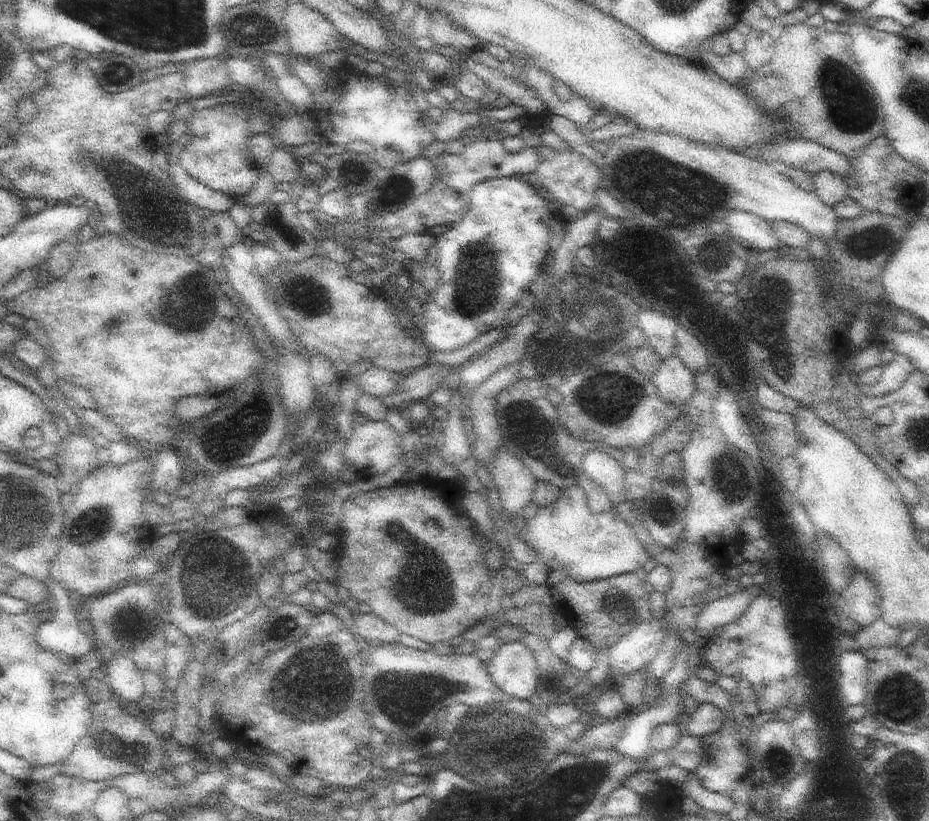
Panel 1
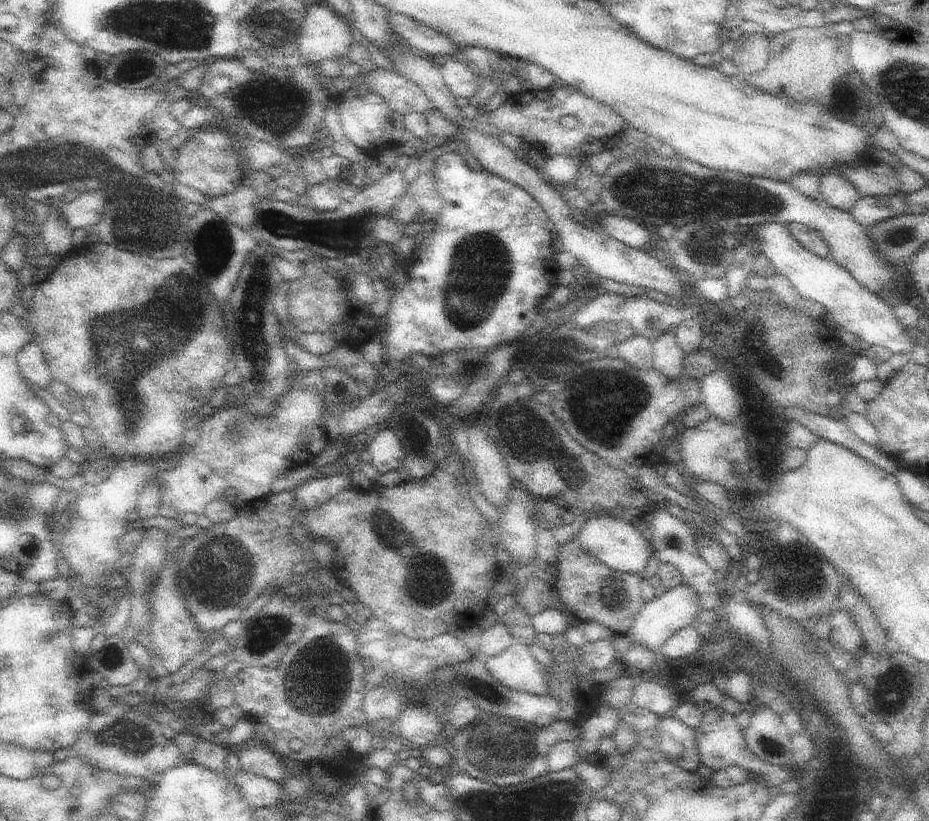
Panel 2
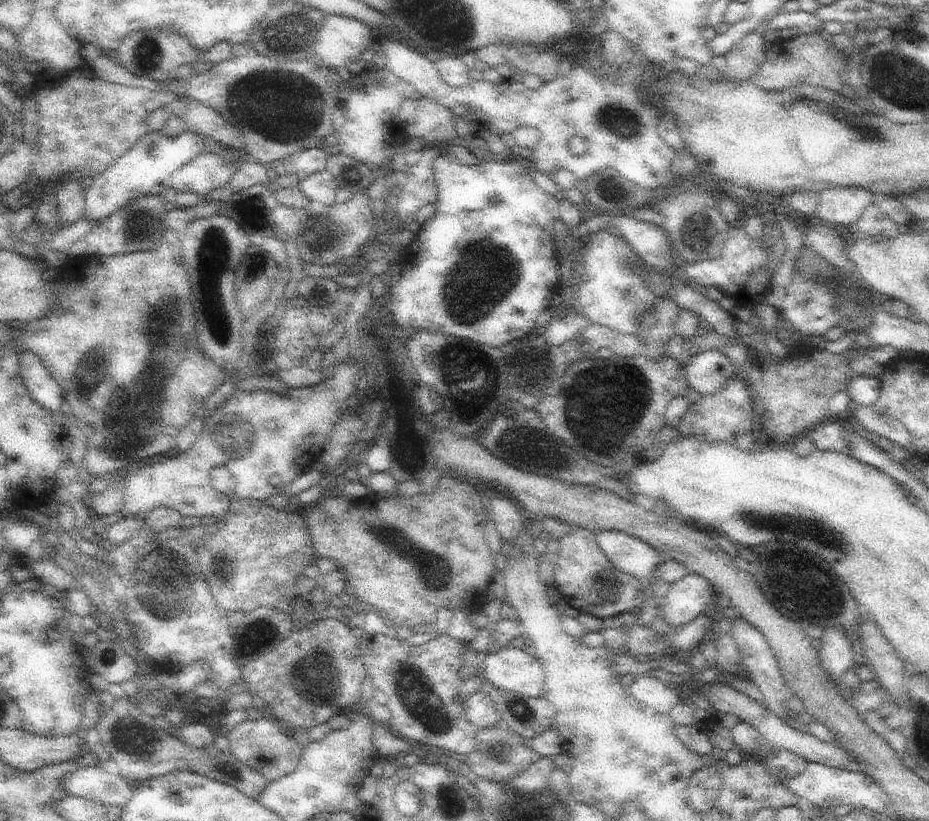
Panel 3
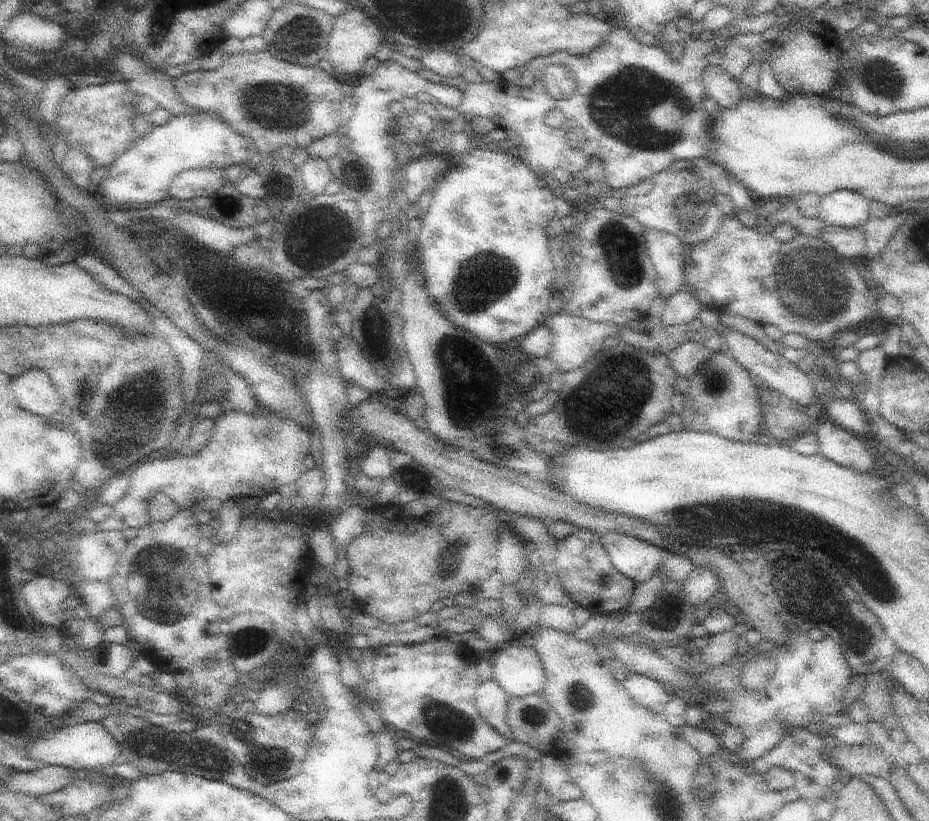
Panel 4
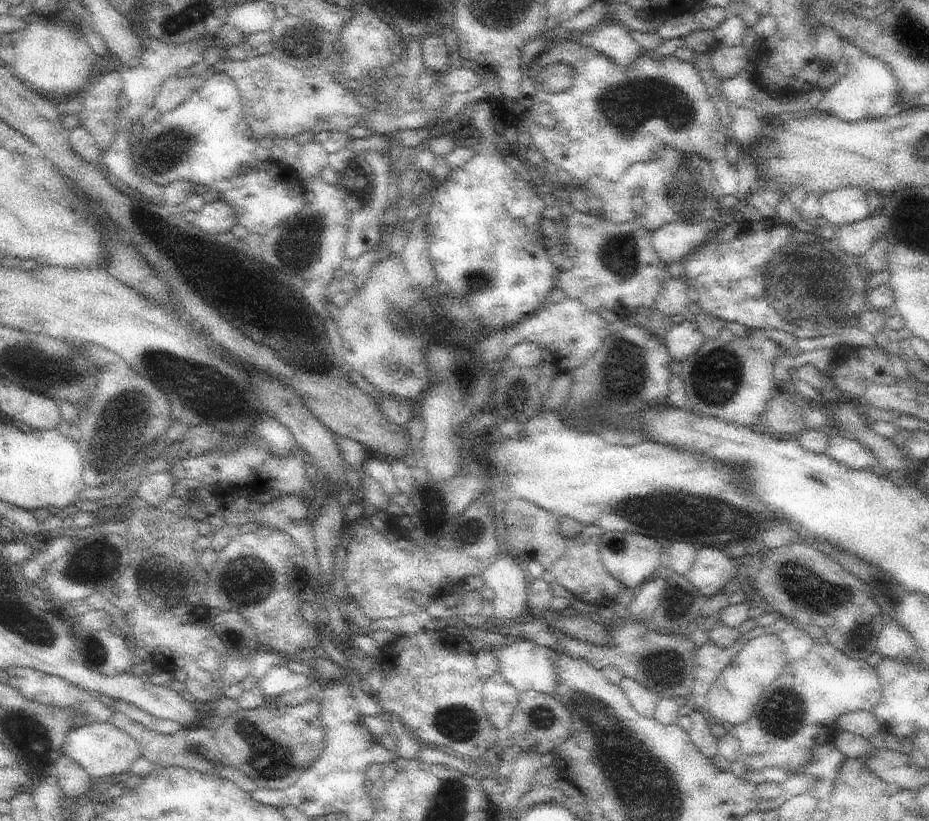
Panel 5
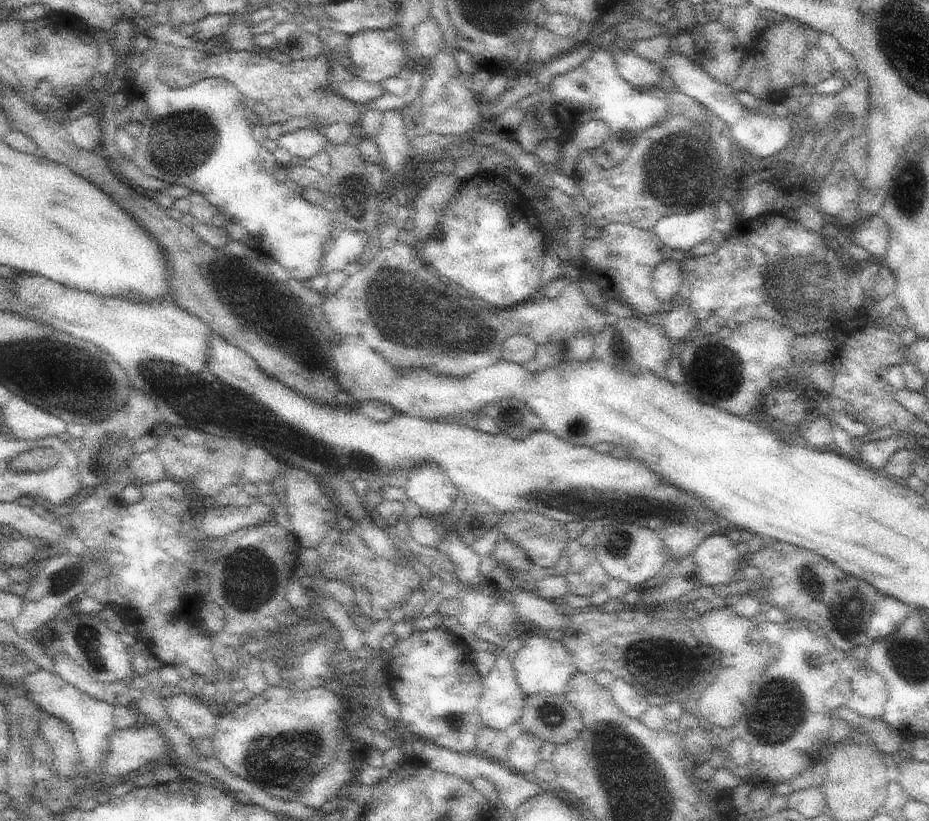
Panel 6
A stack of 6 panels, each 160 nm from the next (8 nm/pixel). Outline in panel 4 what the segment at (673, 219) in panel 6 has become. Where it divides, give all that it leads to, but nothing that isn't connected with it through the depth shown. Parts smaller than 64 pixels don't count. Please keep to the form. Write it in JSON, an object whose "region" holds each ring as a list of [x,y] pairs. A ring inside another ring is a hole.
{"region":[[[647,228],[644,238],[658,275],[656,297],[668,300],[686,286],[684,257],[687,247],[675,234],[658,229]]]}

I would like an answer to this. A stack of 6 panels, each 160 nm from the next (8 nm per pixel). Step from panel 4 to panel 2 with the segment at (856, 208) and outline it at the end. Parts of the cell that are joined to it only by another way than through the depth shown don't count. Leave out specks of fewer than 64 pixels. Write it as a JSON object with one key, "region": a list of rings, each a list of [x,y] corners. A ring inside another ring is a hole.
{"region":[[[832,170],[822,175],[819,194],[830,206],[848,212],[861,197],[856,187],[847,178]]]}

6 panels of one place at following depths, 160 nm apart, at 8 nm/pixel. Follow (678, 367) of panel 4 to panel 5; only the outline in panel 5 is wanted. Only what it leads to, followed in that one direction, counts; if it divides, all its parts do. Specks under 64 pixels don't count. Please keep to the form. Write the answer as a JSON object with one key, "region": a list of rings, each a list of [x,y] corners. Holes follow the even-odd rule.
{"region":[[[690,319],[680,324],[670,322],[668,333],[663,340],[672,356],[672,361],[680,363],[694,356],[700,350],[700,346],[707,341],[700,332],[696,320]]]}

